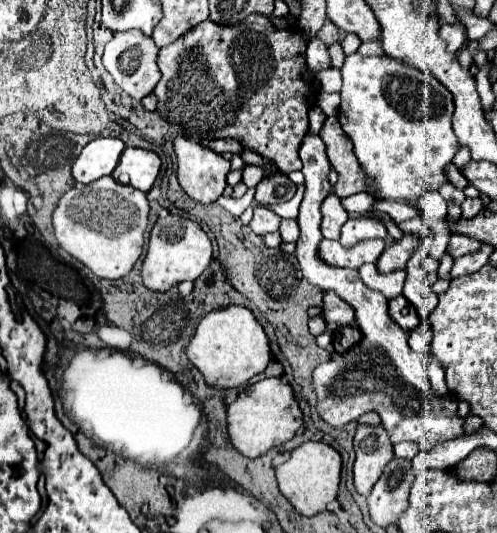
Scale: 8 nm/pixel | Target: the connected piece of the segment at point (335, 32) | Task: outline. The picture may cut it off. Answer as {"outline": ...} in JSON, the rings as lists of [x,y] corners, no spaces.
{"outline":[[[326,18],[323,27],[319,30],[316,37],[329,47],[340,39],[340,30],[333,22]]]}

